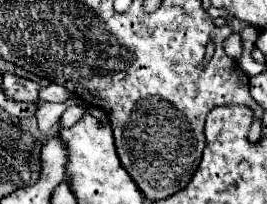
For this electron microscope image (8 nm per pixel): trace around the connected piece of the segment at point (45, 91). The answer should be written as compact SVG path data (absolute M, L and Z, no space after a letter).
M50 83L48 87L42 87L40 89L40 99L38 101L52 101L52 103L64 103L66 99L70 99L72 95L64 89L64 87L60 87L60 85L54 85L54 83Z

